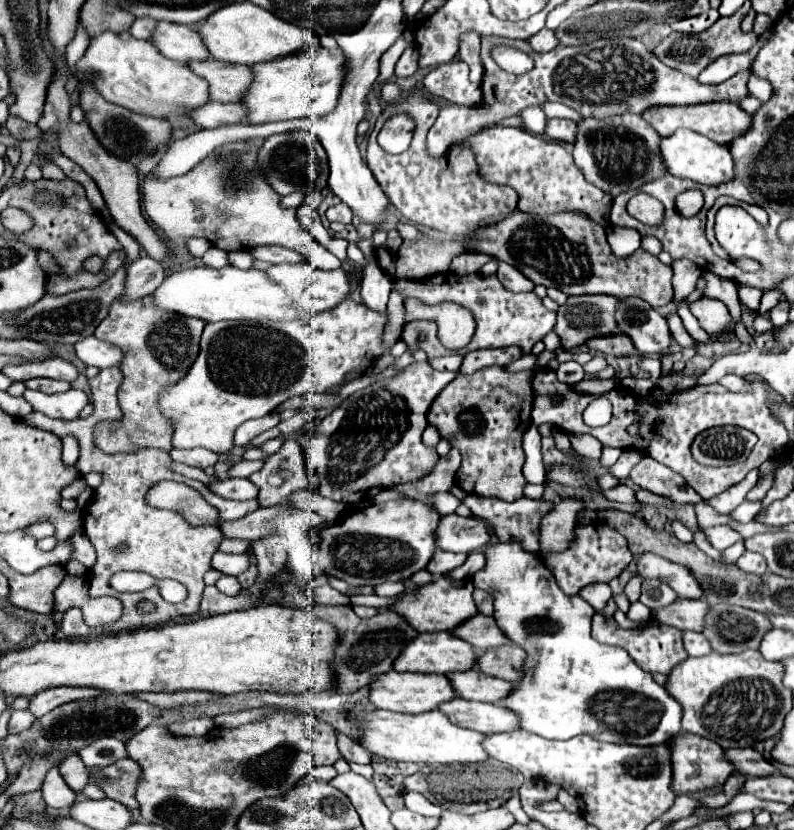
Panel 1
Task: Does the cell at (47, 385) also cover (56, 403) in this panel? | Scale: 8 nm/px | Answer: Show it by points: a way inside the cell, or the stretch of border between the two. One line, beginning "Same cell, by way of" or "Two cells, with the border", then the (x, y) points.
Two cells, with the border (26, 389), (45, 392), (45, 394), (56, 394), (66, 392), (67, 390), (70, 390), (72, 388)

